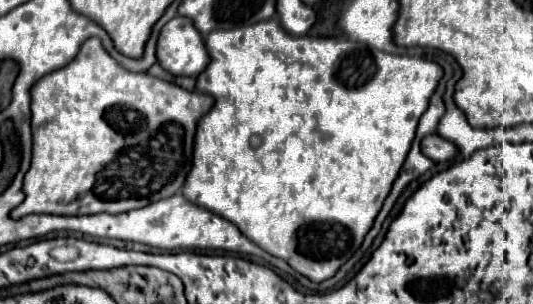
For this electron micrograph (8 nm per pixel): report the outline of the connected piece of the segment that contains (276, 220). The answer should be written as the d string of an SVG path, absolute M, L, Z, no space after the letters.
M263 20L257 24L233 28L233 30L215 30L205 40L211 62L197 76L197 90L203 94L211 94L215 98L215 106L209 114L199 120L197 136L195 136L195 152L193 152L193 168L183 186L183 196L193 204L199 204L229 222L233 222L249 240L267 250L269 254L283 258L295 268L299 274L307 276L313 282L323 282L335 276L335 272L355 254L361 246L365 234L371 230L387 192L391 192L393 180L399 176L399 170L407 158L411 142L415 138L415 130L421 114L427 110L429 100L443 78L443 68L435 62L413 58L413 56L395 56L381 52L377 48L369 48L367 44L351 42L351 40L335 40L335 38L311 38L311 36L291 36L279 28L279 20Z

